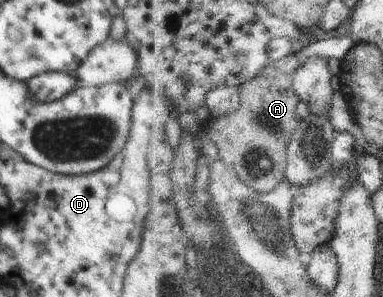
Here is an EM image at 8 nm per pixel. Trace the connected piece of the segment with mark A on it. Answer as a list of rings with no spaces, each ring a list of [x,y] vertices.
[[[293,54],[272,62],[257,79],[240,88],[241,105],[236,112],[208,122],[207,138],[219,144],[222,158],[235,167],[240,178],[261,193],[273,191],[287,179],[289,146],[301,126],[298,104],[303,100],[295,83],[304,65]]]

